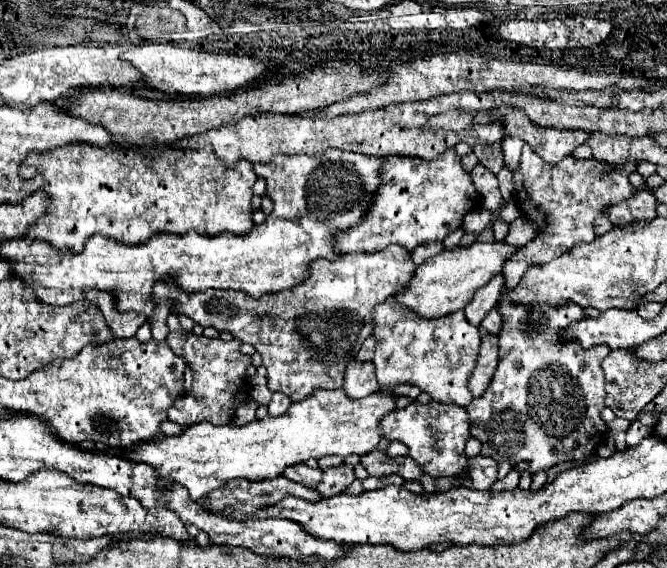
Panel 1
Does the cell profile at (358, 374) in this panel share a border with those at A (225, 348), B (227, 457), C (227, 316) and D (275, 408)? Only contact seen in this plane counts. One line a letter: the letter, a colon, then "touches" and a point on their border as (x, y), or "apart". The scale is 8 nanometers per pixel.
A: apart
B: touches (356, 397)
C: touches (344, 372)
D: apart

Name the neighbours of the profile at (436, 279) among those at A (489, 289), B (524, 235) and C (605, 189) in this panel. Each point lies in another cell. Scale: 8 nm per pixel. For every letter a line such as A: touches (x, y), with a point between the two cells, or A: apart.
A: touches (480, 287)
B: touches (510, 244)
C: touches (509, 259)

